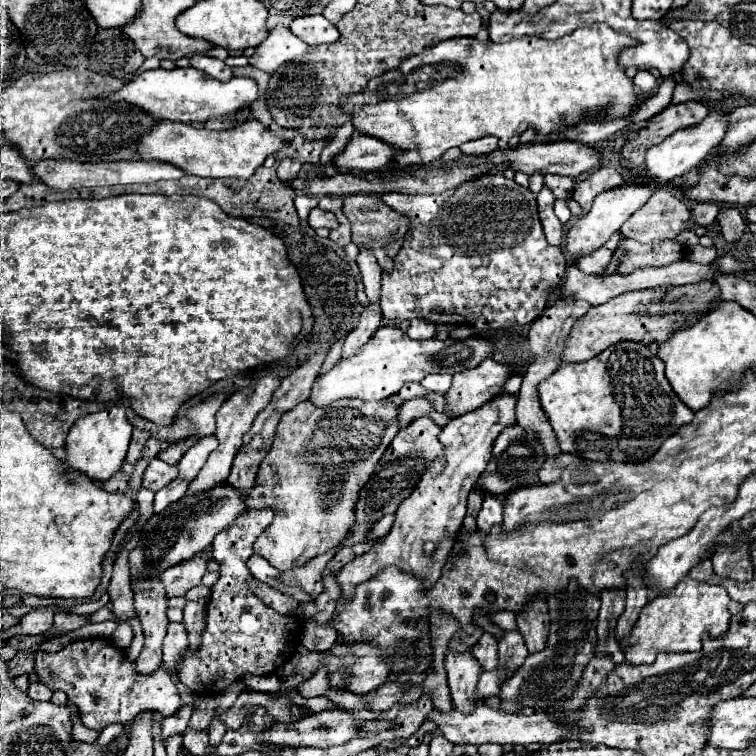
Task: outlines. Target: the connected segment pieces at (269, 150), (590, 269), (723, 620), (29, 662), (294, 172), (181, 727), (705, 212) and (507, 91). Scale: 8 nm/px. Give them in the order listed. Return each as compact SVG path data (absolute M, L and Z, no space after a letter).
M246 120L230 130L194 128L184 122L158 122L154 130L140 140L138 152L144 160L170 162L194 176L250 178L270 154L276 154L284 146L288 146L288 142L264 128L260 120Z
M602 246L602 248L590 252L588 256L578 258L576 266L578 266L580 270L584 270L586 274L602 274L602 272L608 268L612 256L614 256L614 252L608 250L606 246Z
M686 576L670 594L656 596L642 608L640 618L632 628L630 654L626 654L626 660L630 664L652 664L660 652L700 652L704 634L720 638L728 630L728 604L730 596L724 586L698 582Z
M20 650L12 660L10 660L10 674L20 676L20 674L32 674L34 670L34 650Z
M282 160L282 162L278 164L278 168L276 168L276 172L278 172L278 180L280 180L282 184L288 184L288 182L292 182L292 180L300 174L300 170L302 170L302 166L300 166L298 162Z
M188 704L188 706L180 708L176 714L164 718L164 722L162 722L162 736L168 738L172 734L182 734L188 728L188 722L190 722L192 712L194 712L194 706Z
M700 202L692 208L692 222L698 226L712 226L718 216L718 204L714 202Z
M594 24L594 26L586 26L586 28L578 28L572 34L560 38L560 40L540 40L540 38L532 38L532 36L524 36L524 38L514 38L510 42L504 44L494 44L494 42L480 42L474 38L452 38L452 40L444 40L440 44L436 44L434 48L424 50L422 54L416 54L412 58L406 58L396 70L390 70L386 74L382 74L380 78L372 78L368 82L366 92L360 94L350 94L348 98L344 98L342 108L344 112L352 112L352 124L358 132L380 138L396 148L400 148L404 154L400 154L396 158L396 162L400 166L412 166L412 164L430 164L434 160L440 160L440 156L452 148L452 146L462 146L464 142L470 142L474 138L484 138L484 136L496 136L502 142L510 142L512 138L518 138L522 128L532 128L536 134L550 134L552 130L560 130L560 128L572 128L580 122L608 122L608 120L618 120L618 118L626 118L634 112L636 104L638 104L638 96L634 92L634 80L626 76L626 70L620 66L618 58L620 52L636 46L636 40L620 34L616 30L612 30L608 24Z

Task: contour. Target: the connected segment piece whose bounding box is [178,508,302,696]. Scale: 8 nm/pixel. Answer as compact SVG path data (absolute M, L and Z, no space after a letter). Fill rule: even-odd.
M246 510L228 528L216 534L212 542L212 556L220 564L220 578L212 586L210 602L206 606L206 628L202 632L202 644L198 650L186 648L182 662L178 664L180 682L200 696L210 696L224 690L242 674L272 674L280 670L300 646L300 620L294 616L282 616L266 606L252 594L250 582L258 582L246 562L253 555L253 544L272 524L274 510Z

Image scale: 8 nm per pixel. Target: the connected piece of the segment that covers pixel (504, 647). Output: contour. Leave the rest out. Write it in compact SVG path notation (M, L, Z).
M504 630L498 640L500 664L508 666L510 670L516 670L524 664L526 656L528 656L528 648L524 644L522 634L518 630Z

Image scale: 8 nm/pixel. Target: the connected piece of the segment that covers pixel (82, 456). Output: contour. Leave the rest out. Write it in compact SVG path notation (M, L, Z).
M112 406L96 414L86 414L80 420L76 420L68 432L64 462L72 470L78 470L92 480L108 480L120 470L126 458L130 438L132 438L132 424L126 416L124 406Z

